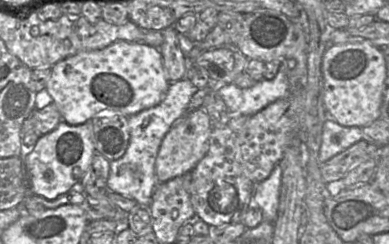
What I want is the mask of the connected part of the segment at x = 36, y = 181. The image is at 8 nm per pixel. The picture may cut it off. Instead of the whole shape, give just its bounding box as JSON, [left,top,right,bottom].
[24,120,94,200]

